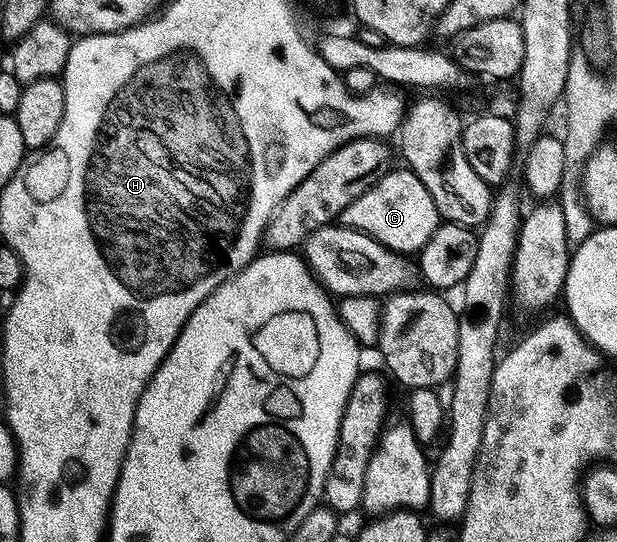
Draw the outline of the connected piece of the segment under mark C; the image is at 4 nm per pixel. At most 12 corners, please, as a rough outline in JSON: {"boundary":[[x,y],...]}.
{"boundary":[[409,168],[387,172],[342,211],[345,227],[418,254],[438,229]]}

